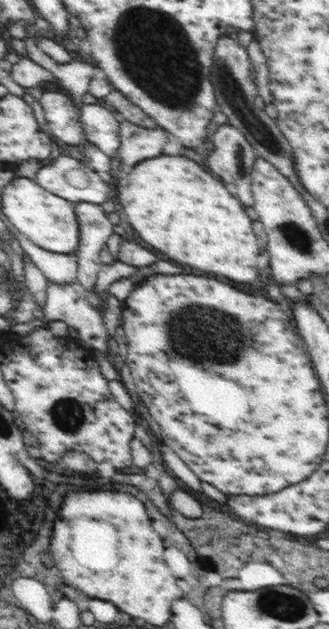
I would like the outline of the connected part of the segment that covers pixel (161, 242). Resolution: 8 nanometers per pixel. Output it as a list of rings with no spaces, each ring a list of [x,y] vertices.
[[[157,156],[143,160],[125,178],[117,182],[117,196],[141,240],[145,240],[149,246],[157,248],[171,260],[243,284],[249,284],[259,276],[259,254],[255,254],[251,218],[243,210],[243,204],[235,196],[231,196],[215,176],[205,172],[193,160],[183,156]]]

